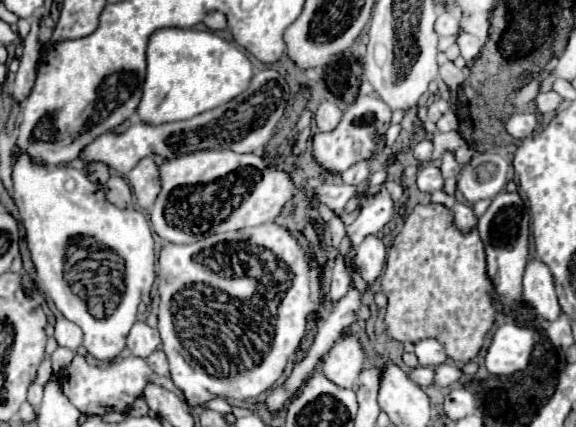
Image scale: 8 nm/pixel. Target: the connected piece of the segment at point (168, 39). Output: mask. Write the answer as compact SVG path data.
M161 28L151 34L147 44L147 76L137 116L151 126L193 118L243 94L251 76L251 60L215 32Z

